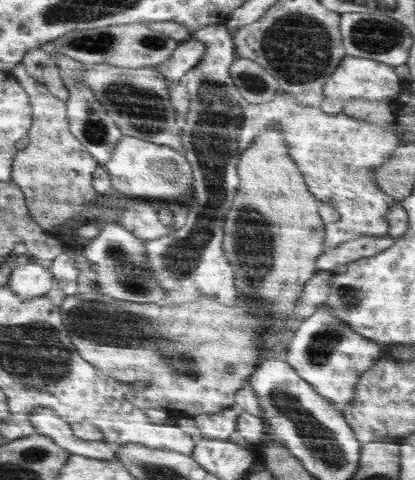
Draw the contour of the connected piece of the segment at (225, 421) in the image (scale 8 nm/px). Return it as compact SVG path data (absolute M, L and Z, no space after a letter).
M234 403L233 406L224 408L223 412L203 413L203 416L193 416L193 419L204 437L227 440L229 435L235 432L237 417L242 411L242 408Z

